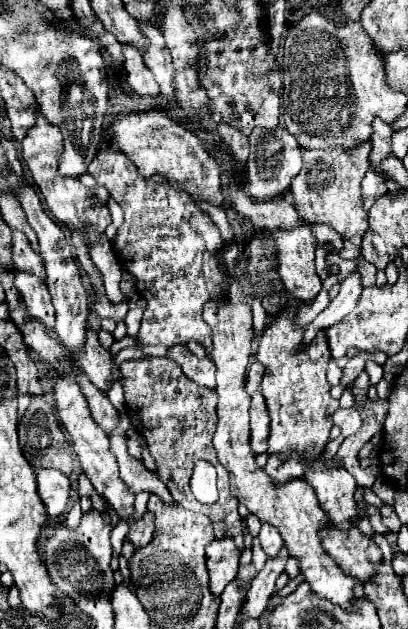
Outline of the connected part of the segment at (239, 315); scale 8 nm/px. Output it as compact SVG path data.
M231 276L231 288L227 292L227 302L209 302L203 312L203 320L213 330L213 352L209 354L211 360L217 366L217 430L213 436L213 446L217 452L219 462L227 468L231 478L231 496L237 498L239 504L243 504L251 514L255 514L263 524L271 524L279 530L283 536L285 548L289 556L301 560L299 570L309 582L311 590L347 612L351 612L355 606L353 602L359 598L355 594L355 580L349 580L345 572L341 572L339 564L325 552L321 546L319 532L329 526L329 520L325 520L325 512L321 510L317 496L313 488L305 480L293 480L285 484L285 488L273 488L269 484L269 476L265 476L265 470L257 468L255 456L249 444L249 404L251 396L245 392L243 380L245 370L249 364L251 344L253 344L253 328L251 328L251 308L247 306L247 296L243 294L243 288L239 282Z

